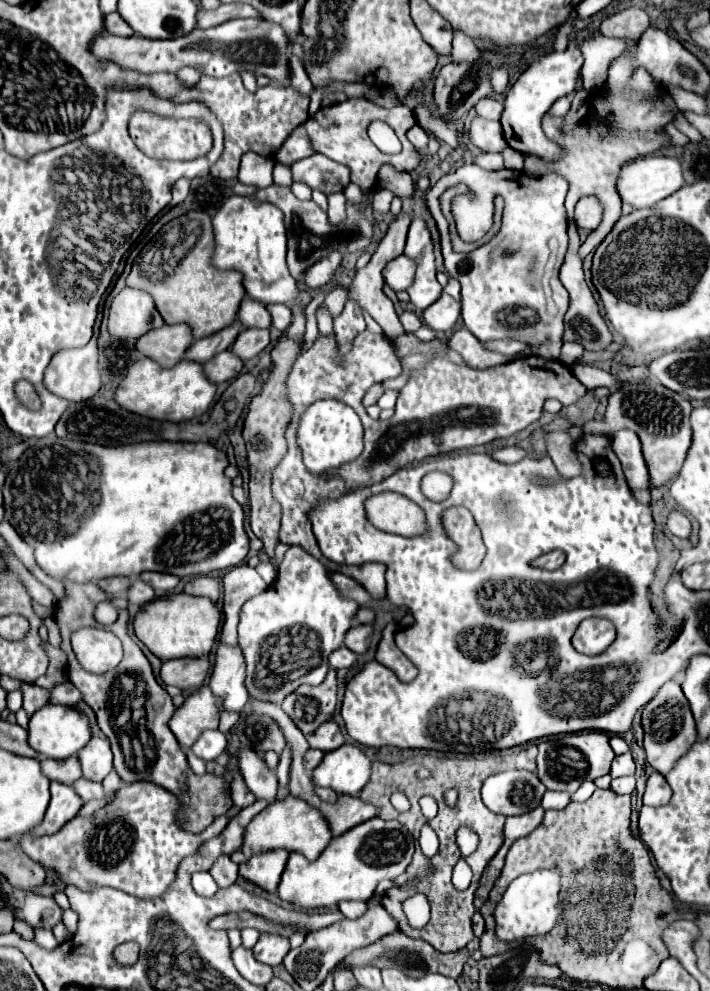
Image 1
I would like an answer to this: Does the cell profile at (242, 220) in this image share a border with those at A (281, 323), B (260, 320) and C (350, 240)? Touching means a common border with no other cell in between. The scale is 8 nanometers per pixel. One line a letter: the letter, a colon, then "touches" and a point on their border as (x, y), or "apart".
A: touches (276, 302)
B: touches (255, 299)
C: touches (285, 231)

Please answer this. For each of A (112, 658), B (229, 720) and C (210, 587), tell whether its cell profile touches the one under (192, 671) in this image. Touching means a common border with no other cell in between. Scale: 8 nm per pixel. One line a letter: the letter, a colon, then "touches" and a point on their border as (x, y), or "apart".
A: apart
B: apart
C: apart

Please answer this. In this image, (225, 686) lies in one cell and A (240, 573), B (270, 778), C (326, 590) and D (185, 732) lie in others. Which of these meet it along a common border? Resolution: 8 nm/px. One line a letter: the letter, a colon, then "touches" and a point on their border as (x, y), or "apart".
A: touches (228, 643)
B: apart
C: touches (244, 671)
D: touches (215, 694)

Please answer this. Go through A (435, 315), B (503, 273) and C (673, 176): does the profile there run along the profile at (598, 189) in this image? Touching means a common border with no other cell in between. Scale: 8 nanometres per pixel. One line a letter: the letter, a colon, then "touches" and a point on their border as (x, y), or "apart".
A: apart
B: touches (566, 193)
C: touches (621, 167)

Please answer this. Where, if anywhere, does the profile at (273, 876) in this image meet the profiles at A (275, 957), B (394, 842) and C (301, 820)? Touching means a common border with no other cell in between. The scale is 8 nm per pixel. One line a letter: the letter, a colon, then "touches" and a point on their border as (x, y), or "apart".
A: apart
B: touches (281, 873)
C: touches (264, 851)

